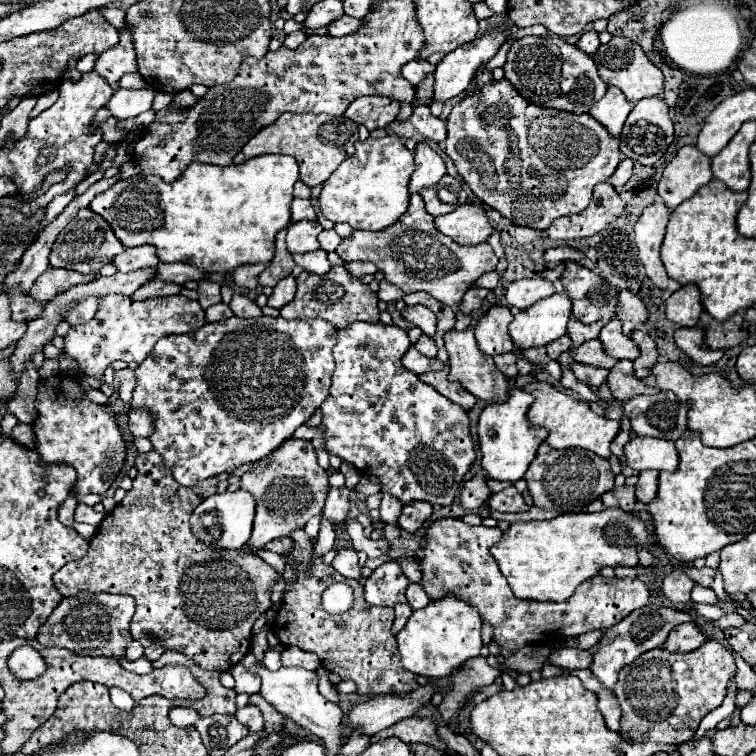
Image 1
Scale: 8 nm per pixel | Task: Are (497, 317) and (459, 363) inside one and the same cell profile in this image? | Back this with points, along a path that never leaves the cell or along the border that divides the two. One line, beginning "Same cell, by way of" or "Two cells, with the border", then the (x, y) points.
Two cells, with the border (474, 323), (476, 343), (478, 344), (480, 351), (483, 351), (484, 353), (486, 353), (486, 355), (493, 356)

